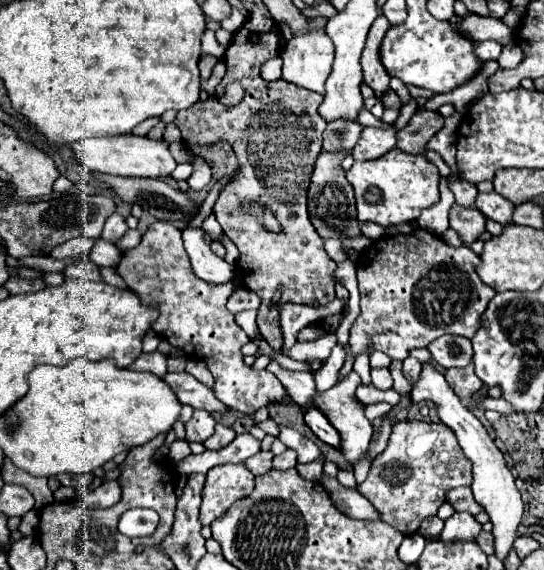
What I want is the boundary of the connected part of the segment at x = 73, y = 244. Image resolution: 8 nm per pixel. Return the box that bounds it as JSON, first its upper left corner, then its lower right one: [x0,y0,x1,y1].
[51,237,93,259]

